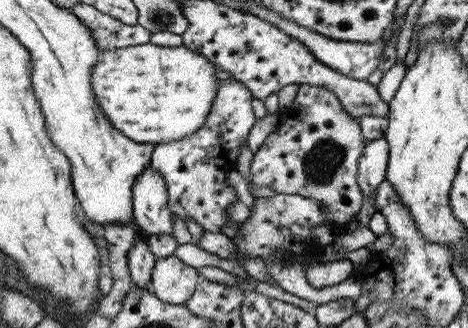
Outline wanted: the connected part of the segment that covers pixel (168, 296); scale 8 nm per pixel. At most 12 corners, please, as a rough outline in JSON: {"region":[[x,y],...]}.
{"region":[[170,255],[155,259],[148,289],[160,301],[183,304],[199,279]]}

